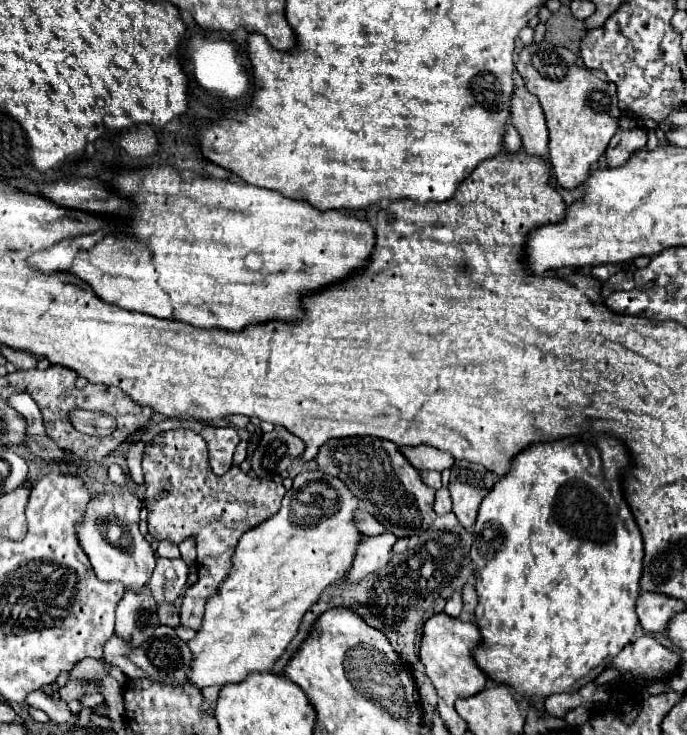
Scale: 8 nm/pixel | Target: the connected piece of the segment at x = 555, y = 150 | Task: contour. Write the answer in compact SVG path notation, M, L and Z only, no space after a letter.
M547 41L523 47L519 53L517 71L523 77L527 91L537 95L543 107L557 185L563 189L575 189L583 185L591 173L591 165L597 163L605 153L619 125L621 111L617 107L615 85L603 77L605 73L585 67L579 55Z

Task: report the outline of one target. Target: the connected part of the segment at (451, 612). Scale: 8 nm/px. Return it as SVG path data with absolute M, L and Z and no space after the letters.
M453 593L449 599L447 599L447 605L445 605L445 613L449 617L459 617L463 609L463 601L461 601L461 593Z

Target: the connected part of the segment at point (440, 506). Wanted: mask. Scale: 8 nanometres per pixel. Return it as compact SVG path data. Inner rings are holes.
M443 487L435 493L435 513L441 515L441 513L449 513L449 511L451 511L451 497L449 497L447 487Z

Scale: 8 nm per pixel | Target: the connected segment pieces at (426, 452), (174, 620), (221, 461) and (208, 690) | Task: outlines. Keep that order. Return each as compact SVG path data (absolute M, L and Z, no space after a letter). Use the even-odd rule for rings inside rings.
M417 445L417 447L401 447L401 453L407 457L407 461L423 471L423 469L435 469L435 471L443 471L449 469L453 465L453 457L445 451L439 451L435 447L429 445Z
M159 605L157 615L161 625L169 625L169 627L179 625L179 611L175 609L175 605Z
M213 425L203 427L203 431L199 431L203 435L203 439L209 445L209 465L217 475L223 475L229 471L231 467L231 459L235 453L235 447L239 443L239 435L233 429L219 429Z
M205 687L205 689L201 689L201 693L203 693L203 697L205 697L205 705L203 705L203 709L211 709L211 707L215 707L217 697L219 697L219 691L221 691L221 687Z

